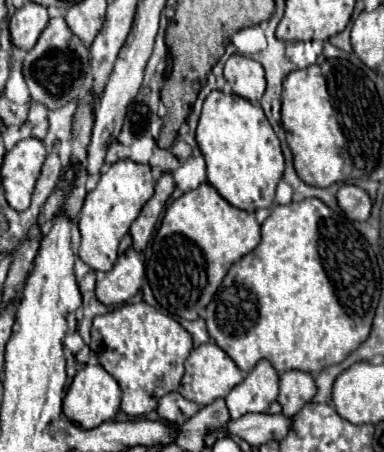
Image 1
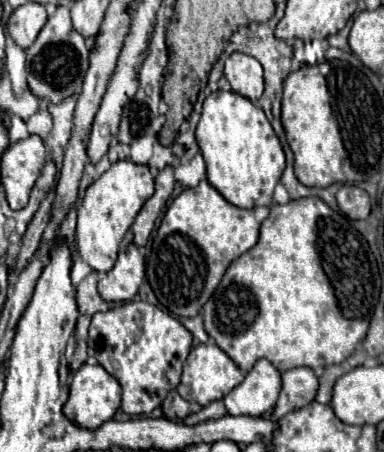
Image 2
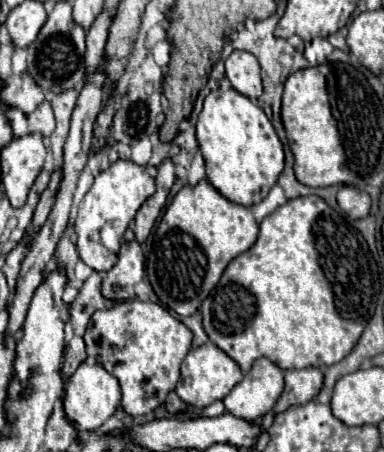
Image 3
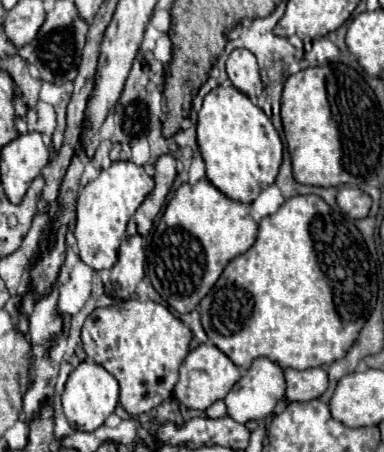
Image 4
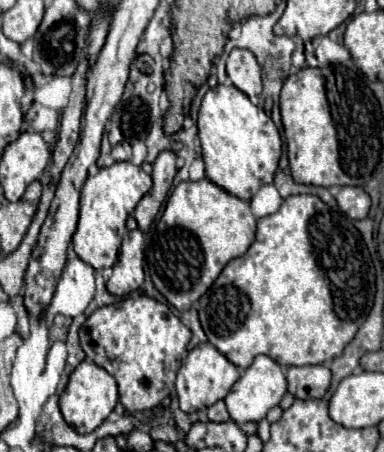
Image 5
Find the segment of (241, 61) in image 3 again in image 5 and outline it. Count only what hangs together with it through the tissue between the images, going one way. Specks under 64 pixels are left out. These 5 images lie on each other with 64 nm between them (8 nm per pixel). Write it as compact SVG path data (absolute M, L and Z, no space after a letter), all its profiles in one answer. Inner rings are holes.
M234 48L228 56L226 72L238 90L242 90L248 96L260 96L262 92L260 66L256 62L256 56L250 50Z

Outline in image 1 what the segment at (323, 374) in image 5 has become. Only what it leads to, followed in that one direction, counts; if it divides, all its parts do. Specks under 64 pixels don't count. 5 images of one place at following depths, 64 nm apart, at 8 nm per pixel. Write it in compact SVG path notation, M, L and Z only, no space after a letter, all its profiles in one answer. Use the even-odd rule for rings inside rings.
M288 370L280 376L280 396L284 416L294 416L304 404L308 404L316 394L316 384L312 374L304 370Z

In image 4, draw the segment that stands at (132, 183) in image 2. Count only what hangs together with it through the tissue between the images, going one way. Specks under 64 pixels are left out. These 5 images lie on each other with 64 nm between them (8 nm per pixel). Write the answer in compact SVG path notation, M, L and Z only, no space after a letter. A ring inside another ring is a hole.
M114 162L110 168L102 170L96 180L90 180L78 194L78 220L76 220L76 244L82 262L94 270L112 268L118 258L118 246L126 234L126 222L134 216L142 200L152 192L154 180L144 172L142 166L134 162Z

